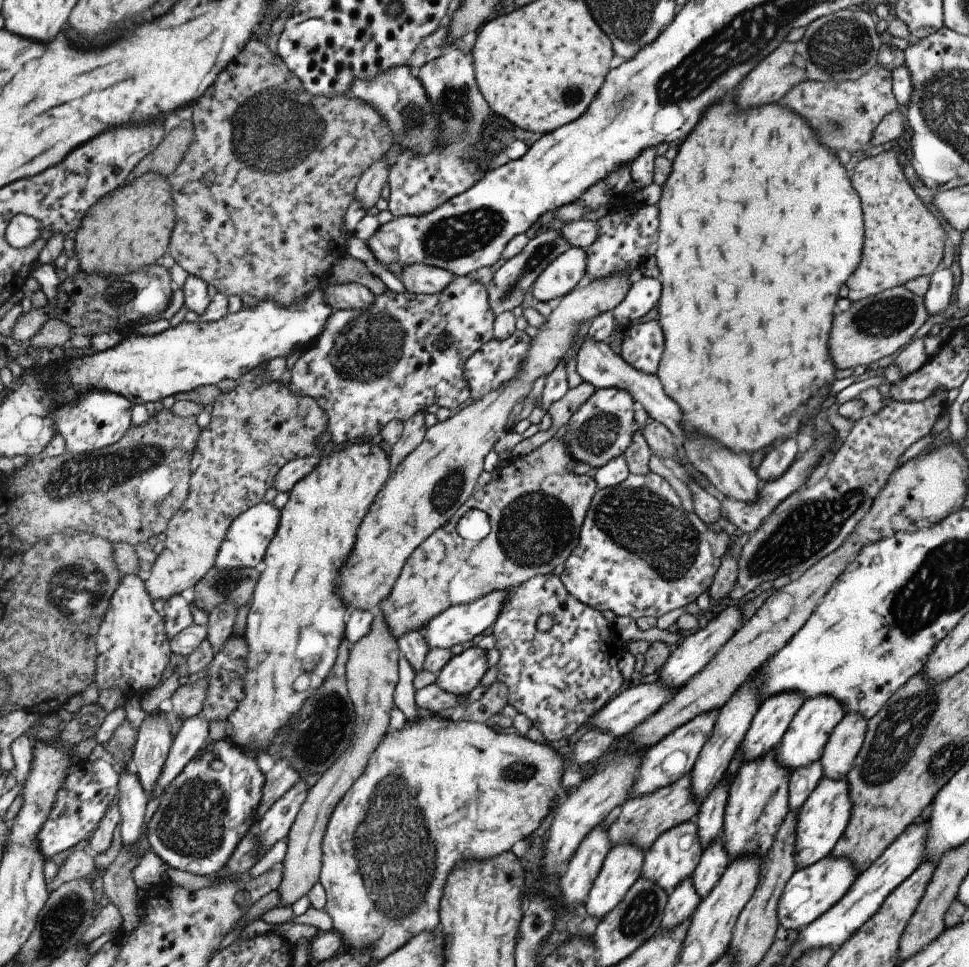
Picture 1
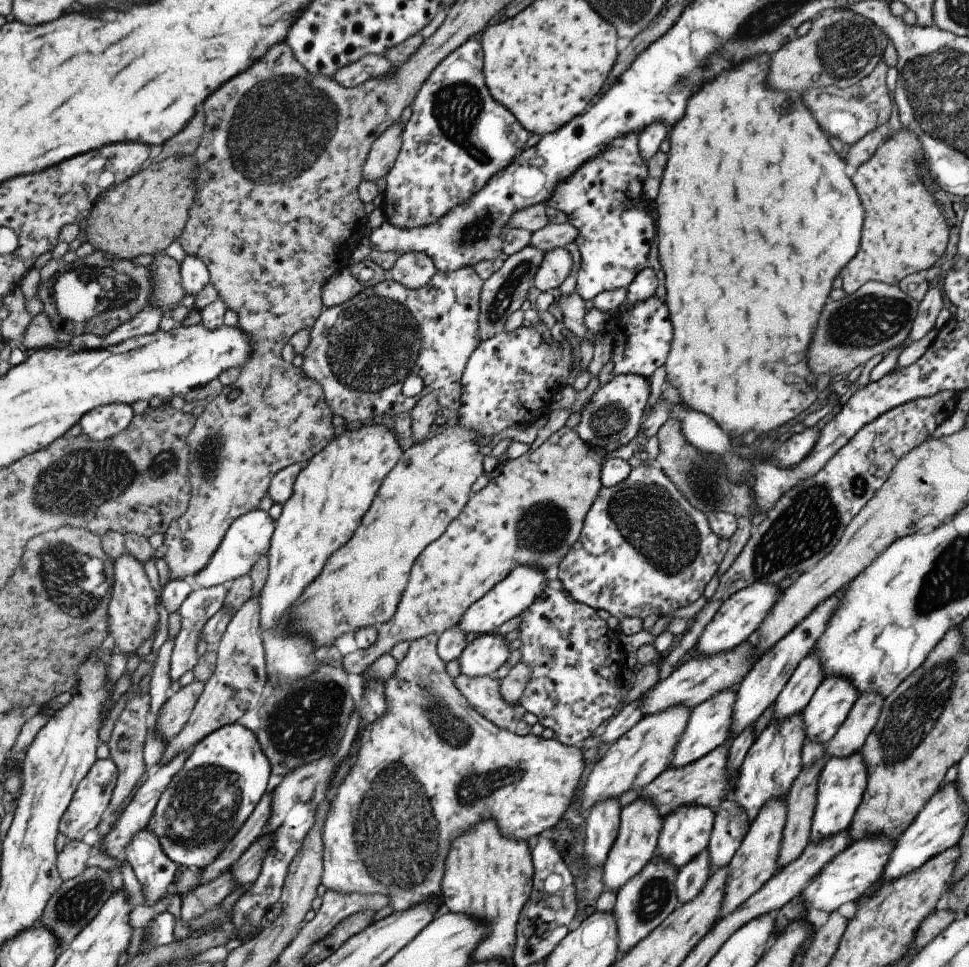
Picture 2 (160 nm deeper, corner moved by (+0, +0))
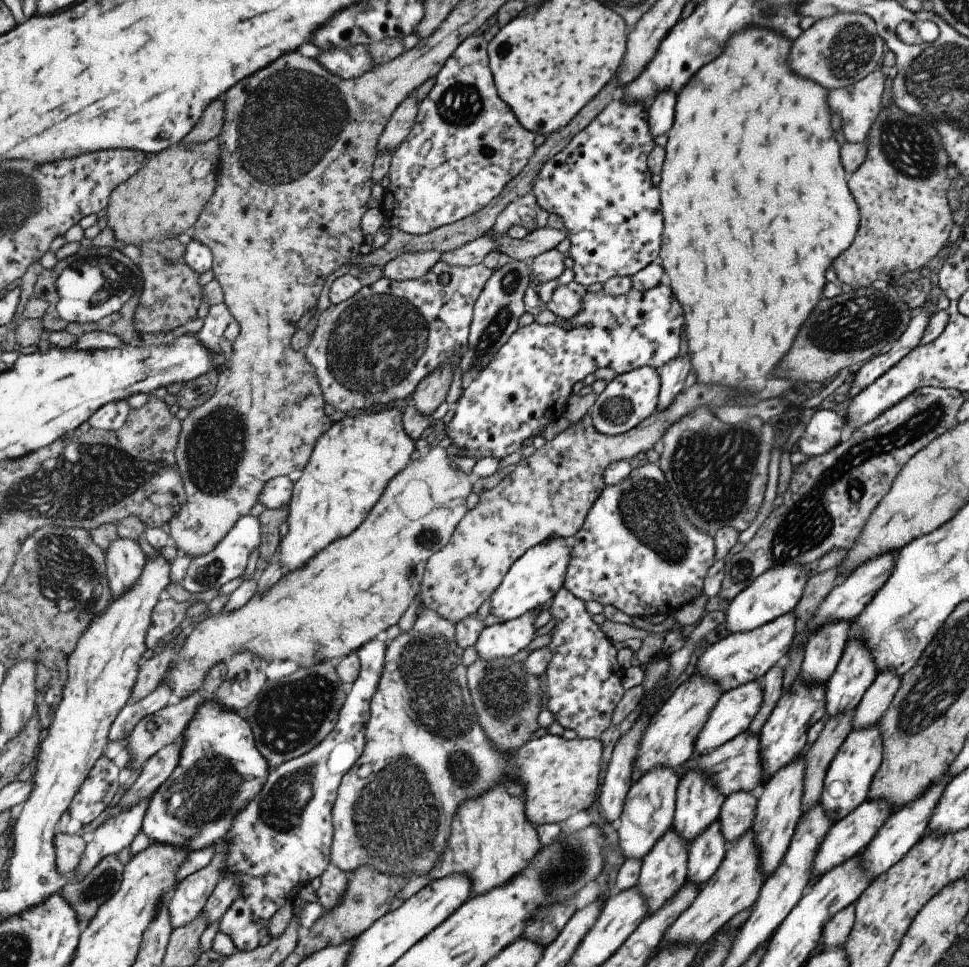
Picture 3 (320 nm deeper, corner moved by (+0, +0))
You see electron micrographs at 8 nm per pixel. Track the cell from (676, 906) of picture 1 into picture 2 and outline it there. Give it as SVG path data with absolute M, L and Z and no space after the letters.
M706 848L700 850L699 854L679 867L674 882L678 905L695 898L710 874L710 862Z

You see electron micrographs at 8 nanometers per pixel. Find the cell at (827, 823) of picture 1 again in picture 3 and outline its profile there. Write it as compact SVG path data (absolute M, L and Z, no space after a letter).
M877 723L849 731L827 767L820 794L819 802L832 822L841 820L868 798L868 790L881 759L882 740Z

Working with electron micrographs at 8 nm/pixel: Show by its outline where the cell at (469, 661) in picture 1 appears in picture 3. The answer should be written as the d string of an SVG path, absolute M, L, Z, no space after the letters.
M533 609L517 618L486 626L473 644L478 657L486 661L505 659L527 647L535 638L536 629L532 624L538 614L538 610Z

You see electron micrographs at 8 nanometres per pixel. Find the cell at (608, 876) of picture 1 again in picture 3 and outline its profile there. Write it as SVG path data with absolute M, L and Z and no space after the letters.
M655 767L630 784L618 818L618 842L624 860L642 859L657 839L672 826L678 774L671 767Z

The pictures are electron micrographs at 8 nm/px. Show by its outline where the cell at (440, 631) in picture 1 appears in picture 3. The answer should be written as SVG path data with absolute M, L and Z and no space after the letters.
M553 537L528 548L514 560L503 575L499 586L490 593L490 614L503 618L503 621L517 618L525 612L537 609L543 602L562 587L564 574L570 559L570 539Z

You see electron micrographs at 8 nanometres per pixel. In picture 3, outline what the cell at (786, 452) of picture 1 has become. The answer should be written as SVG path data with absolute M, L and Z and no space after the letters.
M832 409L809 412L804 433L796 444L800 451L809 457L816 457L831 450L839 442L841 430L848 422L843 412L844 409L839 412Z

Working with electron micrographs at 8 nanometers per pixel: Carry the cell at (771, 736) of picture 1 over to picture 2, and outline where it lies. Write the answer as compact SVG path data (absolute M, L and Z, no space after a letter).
M809 651L776 696L773 702L773 717L785 718L793 713L802 712L823 679L824 672L818 656Z

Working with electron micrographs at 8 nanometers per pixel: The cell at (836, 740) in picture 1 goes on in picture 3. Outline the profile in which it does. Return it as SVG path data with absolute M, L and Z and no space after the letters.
M890 670L879 671L854 708L852 729L865 728L877 723L879 717L887 710L899 685L898 674Z

